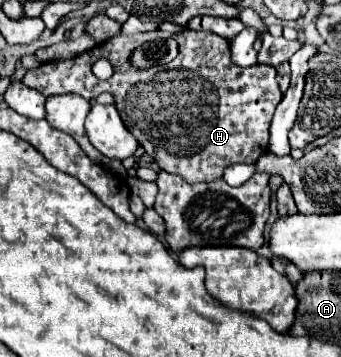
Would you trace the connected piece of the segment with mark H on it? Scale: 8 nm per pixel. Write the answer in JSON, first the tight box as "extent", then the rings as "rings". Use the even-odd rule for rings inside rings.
{"extent":[23,29,283,183],"rings":[[[185,29],[173,35],[173,39],[179,43],[179,55],[165,67],[149,67],[149,69],[131,67],[129,65],[129,55],[133,49],[131,37],[117,35],[73,59],[49,61],[41,63],[37,69],[29,69],[23,77],[23,83],[31,89],[37,89],[45,97],[75,93],[91,101],[103,91],[111,93],[115,97],[115,107],[125,127],[135,135],[145,153],[151,155],[161,169],[183,177],[183,181],[187,183],[215,181],[223,175],[223,169],[231,163],[253,165],[263,153],[267,153],[271,117],[283,97],[275,79],[275,69],[269,65],[253,65],[245,69],[237,67],[231,61],[229,41],[211,31]],[[101,57],[109,59],[113,65],[113,77],[107,81],[101,81],[91,73],[91,65]]]}

